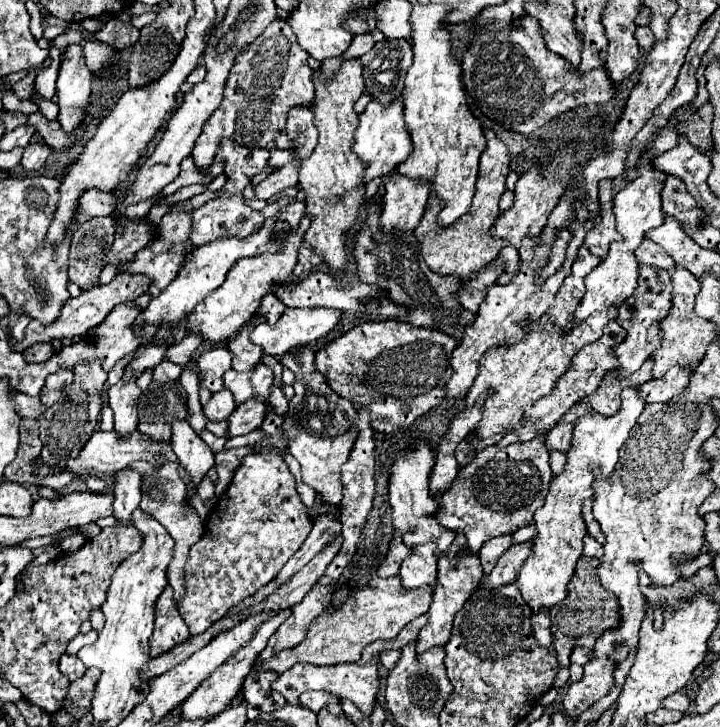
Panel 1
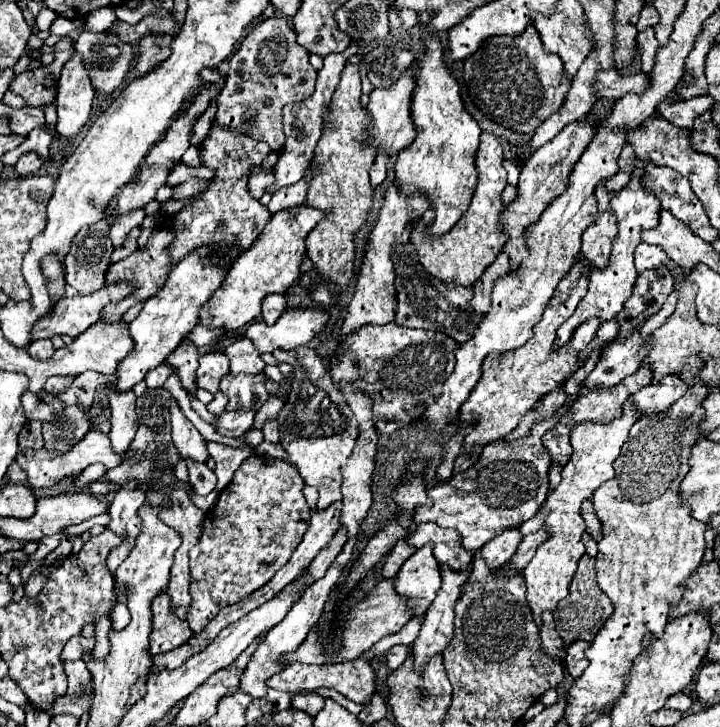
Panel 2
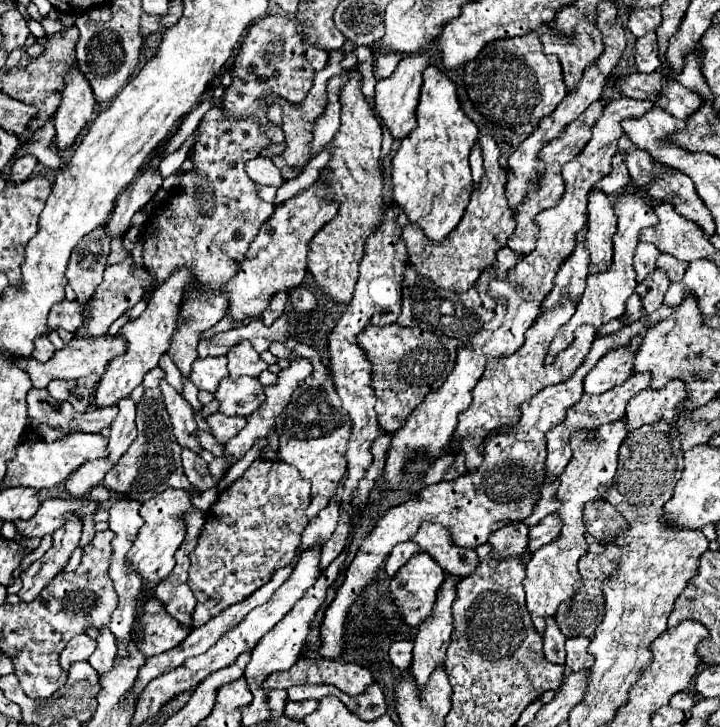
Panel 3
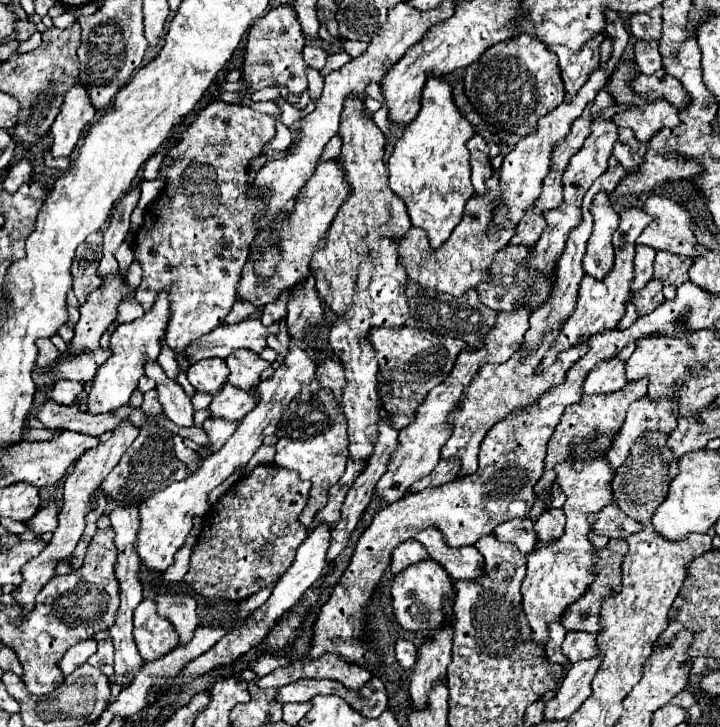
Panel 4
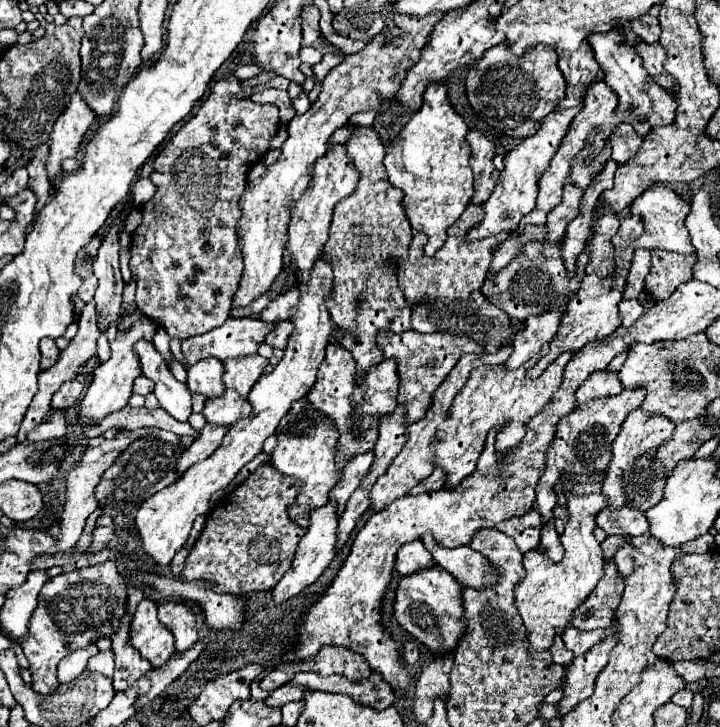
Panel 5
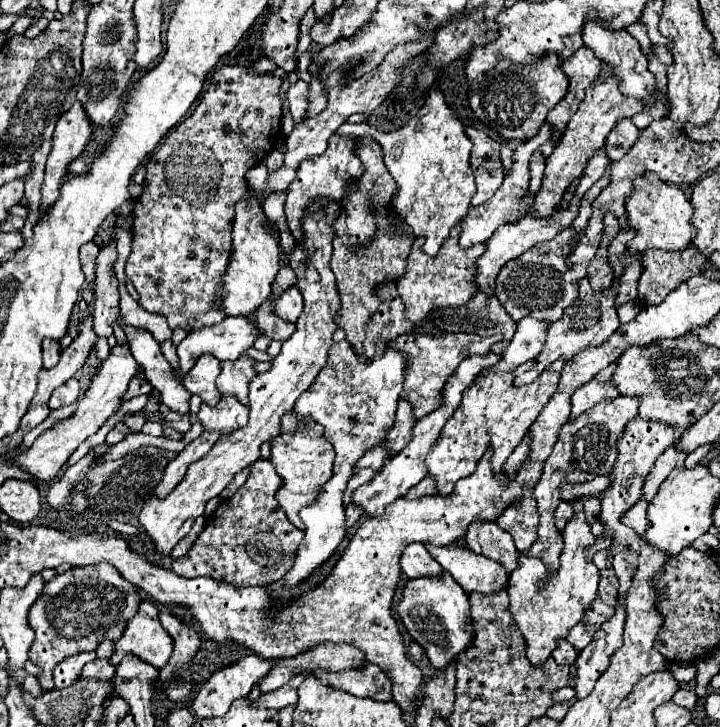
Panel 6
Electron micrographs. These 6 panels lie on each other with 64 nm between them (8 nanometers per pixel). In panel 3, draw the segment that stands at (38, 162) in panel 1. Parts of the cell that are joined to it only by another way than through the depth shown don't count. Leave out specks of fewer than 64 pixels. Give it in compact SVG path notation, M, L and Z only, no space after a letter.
M24 154L24 156L20 156L16 162L14 162L14 166L12 166L12 182L16 182L16 184L20 184L20 182L24 182L30 174L32 174L32 170L36 168L36 164L38 164L38 160L32 156L32 154Z

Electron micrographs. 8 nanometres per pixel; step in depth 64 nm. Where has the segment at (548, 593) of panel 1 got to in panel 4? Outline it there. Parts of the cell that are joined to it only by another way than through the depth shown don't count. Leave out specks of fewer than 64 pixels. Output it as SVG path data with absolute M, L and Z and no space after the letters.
M606 454L598 458L586 458L582 470L576 470L572 462L564 462L564 466L560 466L560 472L556 474L558 474L558 484L566 494L566 502L562 506L566 514L566 528L562 538L550 544L538 546L534 552L526 556L528 572L526 572L526 578L522 580L522 596L524 596L522 606L532 626L532 632L534 632L532 636L538 640L538 644L544 644L544 640L548 640L548 624L552 620L560 622L564 608L574 600L578 600L586 592L588 584L594 580L594 572L592 572L594 548L588 540L590 524L586 516L590 512L598 512L600 508L612 502L610 498L612 490L608 488L608 484L612 482L614 470Z

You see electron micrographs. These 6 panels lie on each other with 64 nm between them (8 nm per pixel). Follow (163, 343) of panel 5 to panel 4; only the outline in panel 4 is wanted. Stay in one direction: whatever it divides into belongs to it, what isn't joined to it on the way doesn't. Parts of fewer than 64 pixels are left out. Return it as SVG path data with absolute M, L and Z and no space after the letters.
M166 342L162 344L162 352L160 352L160 356L158 356L158 364L160 364L162 370L166 372L166 376L172 378L172 380L176 380L176 376L180 374L180 366L178 366L178 362L176 362L176 358L174 358L174 352L168 348Z

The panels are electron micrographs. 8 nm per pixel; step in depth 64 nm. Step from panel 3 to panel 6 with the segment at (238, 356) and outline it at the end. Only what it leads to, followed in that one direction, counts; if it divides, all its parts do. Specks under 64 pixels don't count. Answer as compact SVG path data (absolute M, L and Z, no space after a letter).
M240 356L234 362L222 362L222 372L216 380L222 394L236 394L242 404L248 404L248 386L256 376L256 360L250 356Z

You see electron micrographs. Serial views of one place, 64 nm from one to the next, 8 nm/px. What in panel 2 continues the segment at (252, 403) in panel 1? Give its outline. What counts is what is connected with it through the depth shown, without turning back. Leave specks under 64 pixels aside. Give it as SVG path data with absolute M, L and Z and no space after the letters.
M254 408L236 410L236 412L224 412L222 416L218 416L218 428L216 430L222 436L238 438L238 436L246 434L252 428L254 416L256 416L256 410Z

